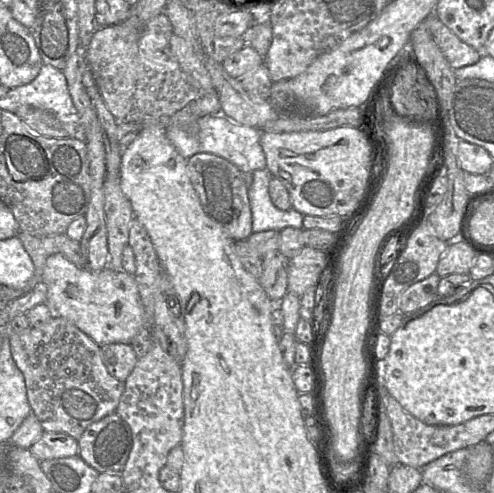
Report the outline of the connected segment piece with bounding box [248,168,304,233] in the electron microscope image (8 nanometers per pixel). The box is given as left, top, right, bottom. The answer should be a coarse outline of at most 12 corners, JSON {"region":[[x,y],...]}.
{"region":[[252,172],[252,232],[303,229],[304,215],[271,201],[272,174]]}

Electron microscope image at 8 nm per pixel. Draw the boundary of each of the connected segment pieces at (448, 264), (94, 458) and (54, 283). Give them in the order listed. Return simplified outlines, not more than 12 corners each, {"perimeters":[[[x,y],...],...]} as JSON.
{"perimeters":[[[447,243],[435,273],[469,274],[476,254],[468,245]],[[115,412],[89,425],[78,456],[99,473],[123,470],[129,425]],[[45,261],[51,317],[98,345],[146,327],[134,275]]]}

